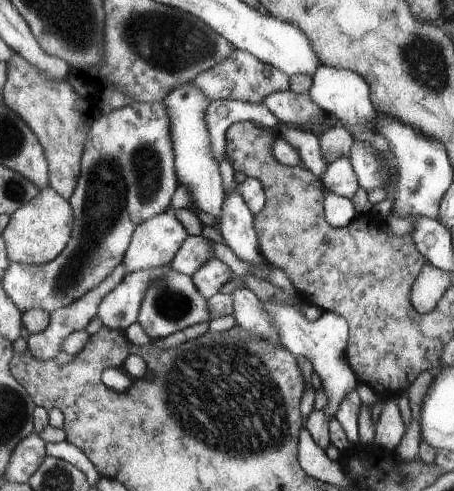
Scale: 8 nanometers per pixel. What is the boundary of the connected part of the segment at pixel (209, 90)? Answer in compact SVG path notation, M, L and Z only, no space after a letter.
M234 49L231 54L227 54L225 60L211 69L203 70L203 73L193 78L189 84L199 88L209 102L227 99L245 103L259 103L269 94L290 90L290 80L291 78L287 74L260 62L254 55L240 49Z

